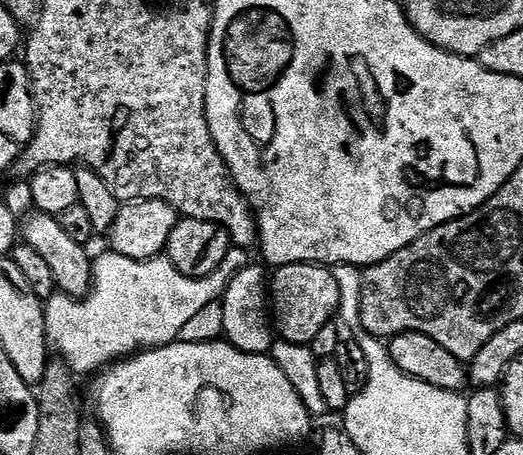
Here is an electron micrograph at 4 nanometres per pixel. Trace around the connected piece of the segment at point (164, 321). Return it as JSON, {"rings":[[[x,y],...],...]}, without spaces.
{"rings":[[[231,248],[227,252],[227,256],[223,260],[223,264],[219,264],[219,268],[215,268],[215,272],[211,272],[207,276],[202,278],[192,278],[191,276],[183,276],[183,272],[179,272],[174,268],[168,257],[162,256],[159,258],[148,258],[146,262],[140,262],[139,260],[131,260],[127,256],[122,254],[114,254],[112,252],[106,252],[106,254],[96,255],[93,263],[93,290],[85,298],[68,298],[66,294],[57,292],[53,297],[44,303],[45,308],[45,337],[49,340],[49,345],[55,351],[56,357],[60,361],[69,365],[70,370],[74,375],[82,376],[81,374],[93,374],[96,375],[102,368],[108,367],[110,364],[116,363],[118,360],[124,360],[138,352],[144,352],[146,350],[154,349],[158,346],[167,346],[170,342],[178,341],[181,331],[186,327],[186,323],[189,323],[203,308],[207,307],[212,302],[218,301],[224,295],[227,284],[231,281],[244,266],[250,265],[251,262],[250,251],[239,250]]]}

